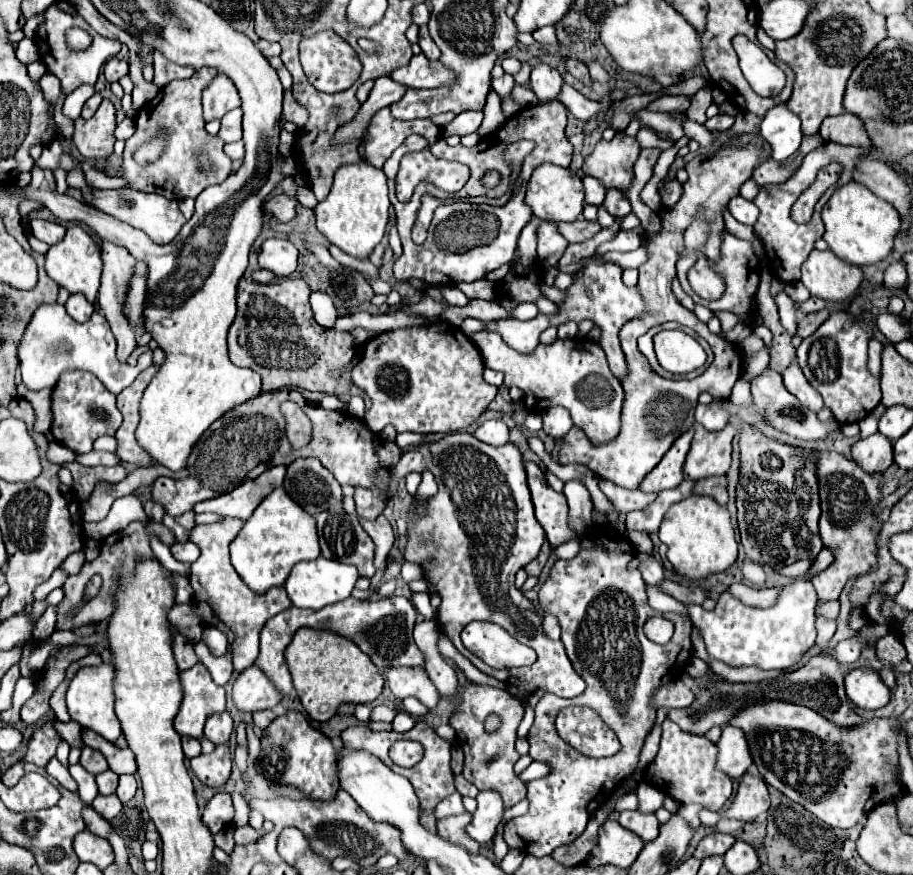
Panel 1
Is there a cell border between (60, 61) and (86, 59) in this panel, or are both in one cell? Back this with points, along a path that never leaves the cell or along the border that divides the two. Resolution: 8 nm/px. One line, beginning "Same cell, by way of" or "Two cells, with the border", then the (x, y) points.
Same cell, by way of (73, 61)

